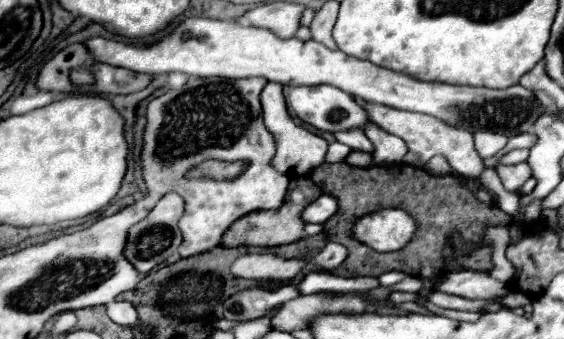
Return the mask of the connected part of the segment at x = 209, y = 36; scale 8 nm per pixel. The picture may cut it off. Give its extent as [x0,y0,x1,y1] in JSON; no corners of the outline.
[86,18,542,138]

